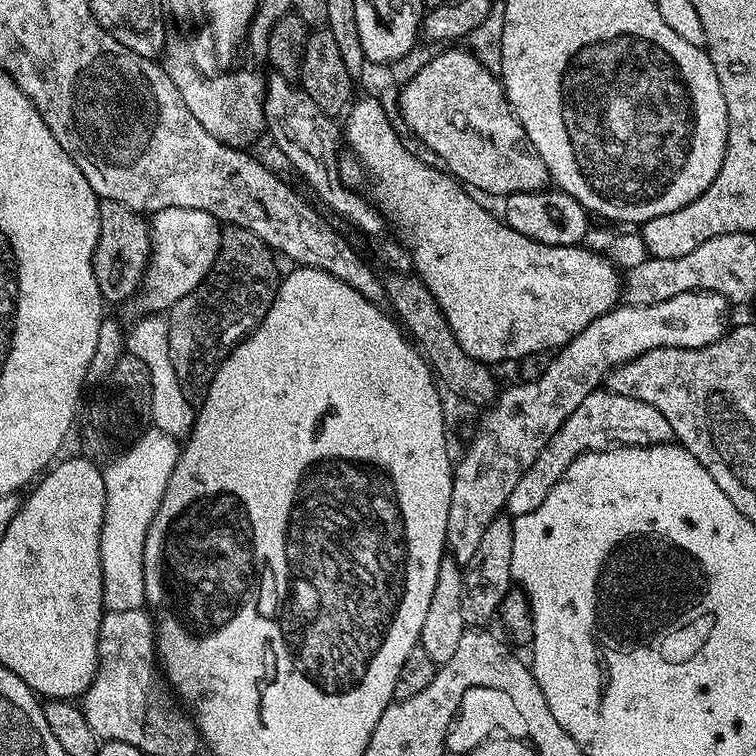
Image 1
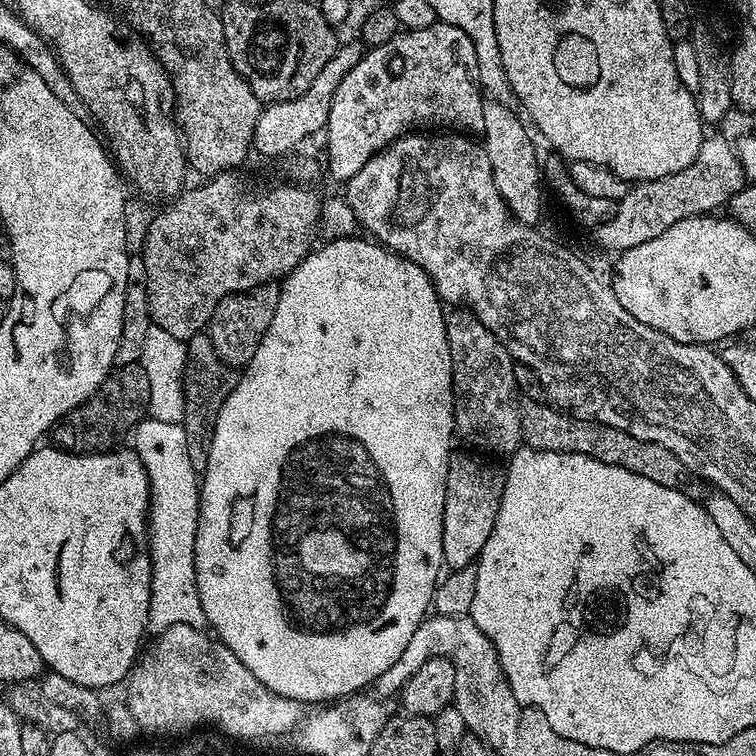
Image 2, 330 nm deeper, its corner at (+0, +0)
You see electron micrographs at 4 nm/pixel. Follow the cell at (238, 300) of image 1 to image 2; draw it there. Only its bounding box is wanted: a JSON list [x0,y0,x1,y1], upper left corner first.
[184,334,238,474]

